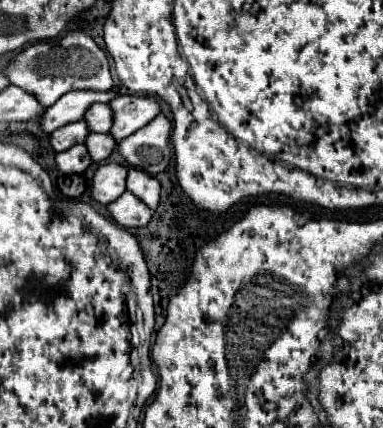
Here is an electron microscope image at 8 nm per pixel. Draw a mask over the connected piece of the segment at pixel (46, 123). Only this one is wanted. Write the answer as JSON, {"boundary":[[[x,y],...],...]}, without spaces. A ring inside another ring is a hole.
{"boundary":[[[71,91],[45,111],[45,115],[41,117],[41,127],[45,133],[53,133],[55,129],[59,129],[67,123],[79,121],[83,117],[83,113],[87,113],[87,107],[91,107],[93,103],[109,103],[115,97],[119,97],[119,93],[115,93],[115,91],[107,91],[107,93]]]}

